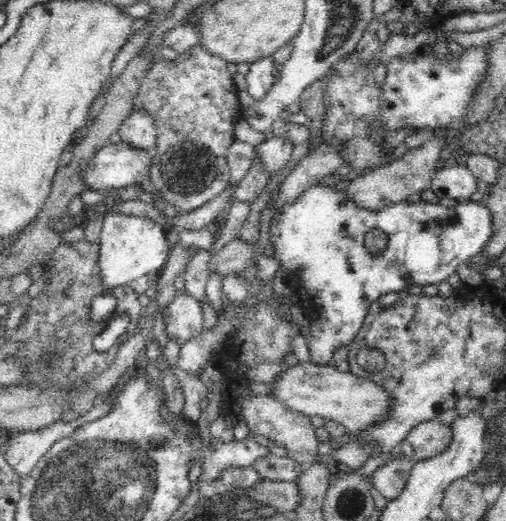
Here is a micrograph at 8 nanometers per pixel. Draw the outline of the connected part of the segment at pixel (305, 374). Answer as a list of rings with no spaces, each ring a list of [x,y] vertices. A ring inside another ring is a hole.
[[[312,361],[298,363],[294,367],[284,367],[279,377],[273,380],[275,389],[271,393],[294,414],[334,420],[341,423],[349,434],[358,436],[358,433],[368,431],[368,427],[389,419],[392,396],[370,378],[354,375],[350,371],[340,372],[334,364],[322,366]]]

